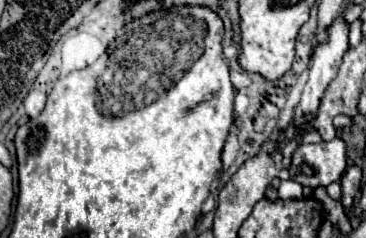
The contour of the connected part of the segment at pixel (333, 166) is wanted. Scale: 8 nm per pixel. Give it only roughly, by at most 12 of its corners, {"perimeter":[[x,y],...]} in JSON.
{"perimeter":[[342,139],[300,145],[290,179],[316,189],[340,181]]}

